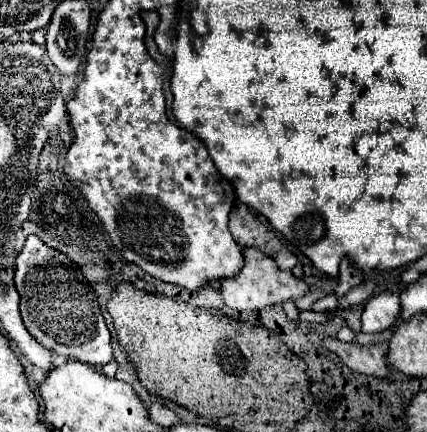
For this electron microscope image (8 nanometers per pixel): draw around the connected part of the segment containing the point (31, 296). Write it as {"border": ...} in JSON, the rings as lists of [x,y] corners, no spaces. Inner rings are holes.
{"border":[[[28,235],[16,259],[16,289],[20,293],[20,313],[26,329],[46,349],[84,361],[96,367],[112,361],[110,331],[102,317],[98,297],[84,279],[82,269],[64,253],[44,245],[36,235]]]}

